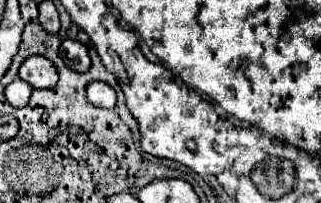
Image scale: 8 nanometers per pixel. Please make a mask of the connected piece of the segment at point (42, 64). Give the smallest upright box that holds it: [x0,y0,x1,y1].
[18,56,58,88]

